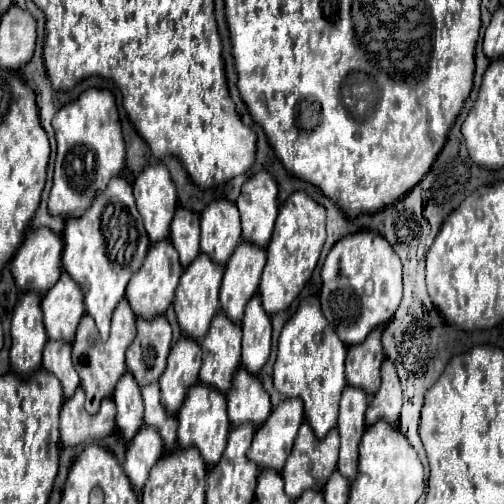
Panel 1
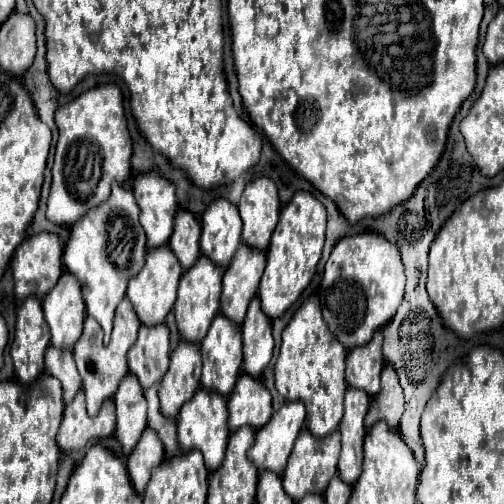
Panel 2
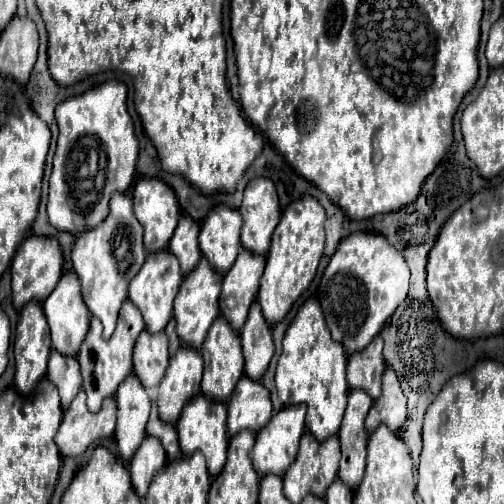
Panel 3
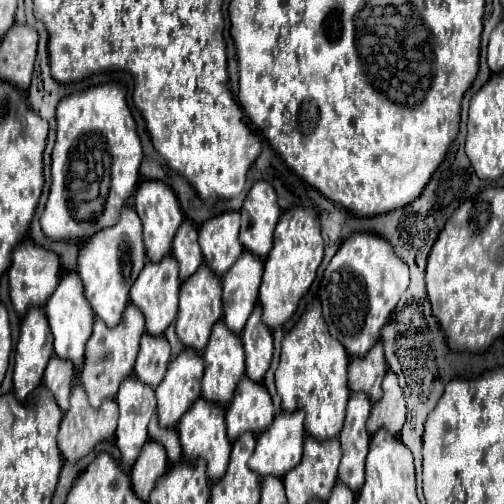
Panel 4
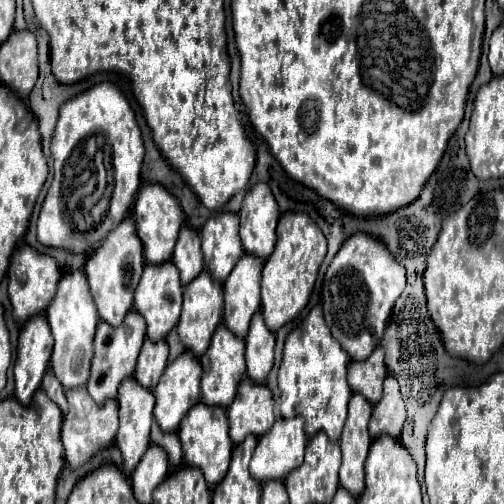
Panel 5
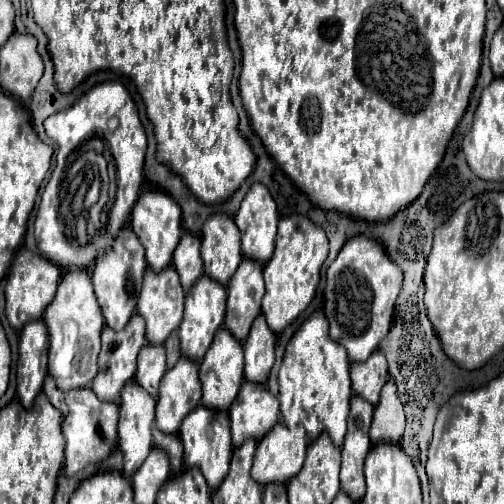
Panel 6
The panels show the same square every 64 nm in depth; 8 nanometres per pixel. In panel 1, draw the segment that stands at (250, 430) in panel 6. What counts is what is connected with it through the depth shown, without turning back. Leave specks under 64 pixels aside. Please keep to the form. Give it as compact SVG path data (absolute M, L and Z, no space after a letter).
M240 368L232 380L232 388L226 394L228 418L232 426L252 424L260 426L270 416L270 398L262 382L246 368Z

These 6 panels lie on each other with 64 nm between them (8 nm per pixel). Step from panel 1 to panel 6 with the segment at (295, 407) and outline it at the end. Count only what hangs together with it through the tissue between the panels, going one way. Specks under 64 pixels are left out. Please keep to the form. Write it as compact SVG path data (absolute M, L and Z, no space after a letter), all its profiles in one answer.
M278 422L264 440L258 442L250 476L258 484L280 482L286 484L300 472L306 456L306 434L300 424L288 428Z

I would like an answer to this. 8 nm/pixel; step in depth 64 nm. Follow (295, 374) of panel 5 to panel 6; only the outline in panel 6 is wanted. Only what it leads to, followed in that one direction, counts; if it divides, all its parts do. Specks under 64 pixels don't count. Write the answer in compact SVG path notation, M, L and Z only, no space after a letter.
M316 310L290 338L280 366L280 412L286 424L300 422L306 428L308 440L316 440L320 432L328 432L330 440L340 446L346 434L346 418L350 410L350 360L336 340L330 338L328 320L322 310Z

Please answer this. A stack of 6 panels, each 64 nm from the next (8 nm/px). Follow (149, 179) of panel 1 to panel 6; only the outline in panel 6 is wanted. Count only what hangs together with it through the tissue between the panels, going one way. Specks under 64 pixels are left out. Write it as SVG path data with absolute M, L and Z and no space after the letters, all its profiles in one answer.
M146 190L140 194L132 208L132 230L140 238L140 242L146 248L146 262L154 272L160 272L162 268L170 266L172 252L180 240L182 234L182 212L180 206L174 202L172 196L160 190Z

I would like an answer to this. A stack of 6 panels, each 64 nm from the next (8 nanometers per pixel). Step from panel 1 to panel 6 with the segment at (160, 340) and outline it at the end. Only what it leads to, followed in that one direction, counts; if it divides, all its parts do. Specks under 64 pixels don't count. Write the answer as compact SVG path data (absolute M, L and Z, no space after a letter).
M144 344L144 348L140 350L140 356L138 356L138 370L134 376L136 382L156 398L158 384L160 384L160 378L164 376L164 372L166 372L164 346Z

